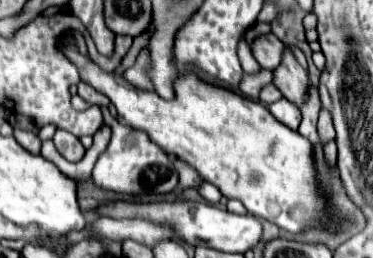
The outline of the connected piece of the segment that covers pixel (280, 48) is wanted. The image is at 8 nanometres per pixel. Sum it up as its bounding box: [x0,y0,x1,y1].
[252,33,286,71]

